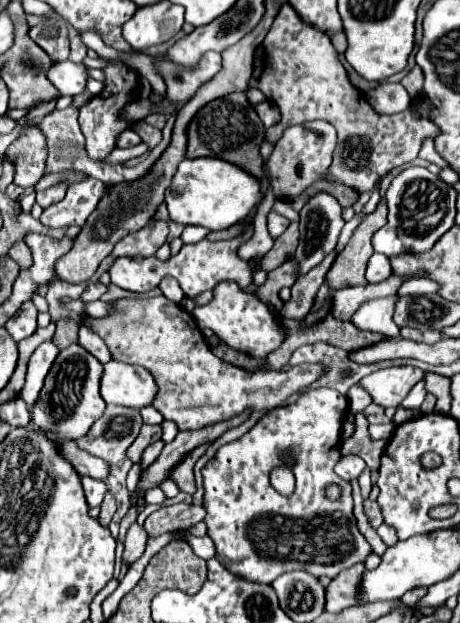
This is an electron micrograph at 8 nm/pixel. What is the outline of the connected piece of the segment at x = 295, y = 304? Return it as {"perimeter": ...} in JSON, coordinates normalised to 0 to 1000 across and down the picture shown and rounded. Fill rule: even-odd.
{"perimeter":[[[720,404],[711,411],[711,417],[702,417],[702,424],[693,424],[693,430],[676,433],[667,443],[654,443],[637,456],[637,462],[633,462],[633,482],[611,498],[615,510],[659,514],[672,504],[672,498],[680,491],[680,482],[689,475],[689,465],[698,462],[698,456],[707,449],[707,440],[715,437],[724,417],[728,417],[728,404]]]}

